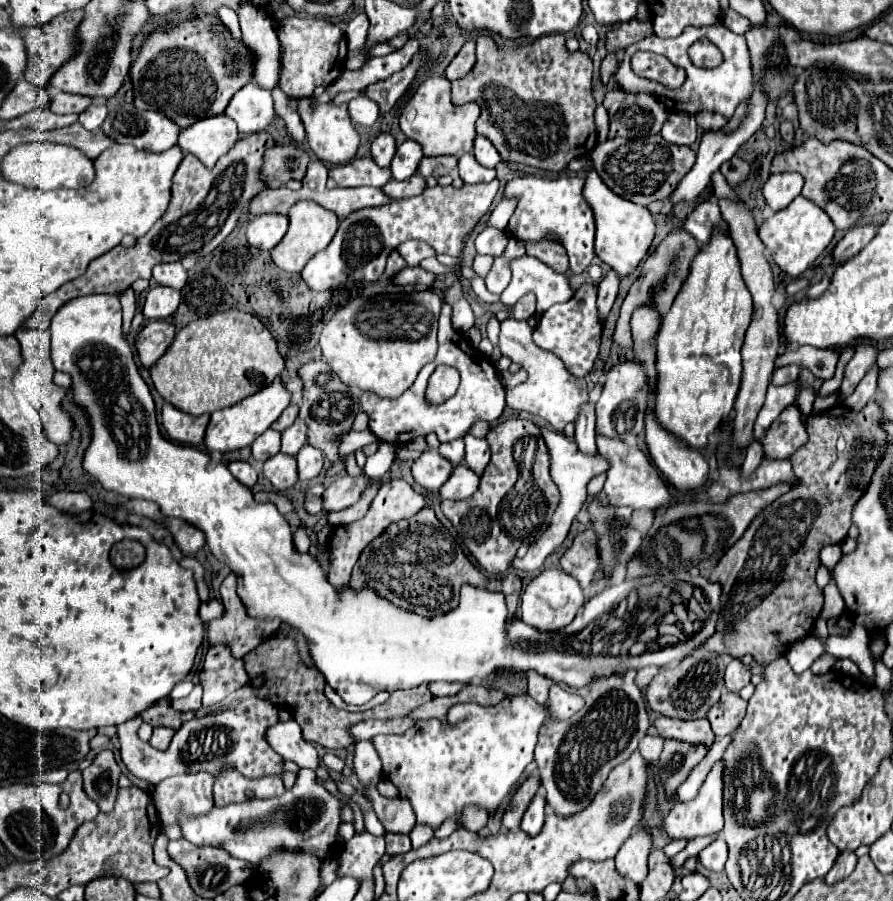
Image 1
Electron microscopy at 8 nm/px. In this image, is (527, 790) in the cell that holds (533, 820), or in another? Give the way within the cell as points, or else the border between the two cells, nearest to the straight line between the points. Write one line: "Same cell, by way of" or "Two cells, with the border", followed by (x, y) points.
Two cells, with the border (526, 812), (528, 810), (528, 807), (530, 806), (530, 803), (532, 802), (532, 799), (539, 792)

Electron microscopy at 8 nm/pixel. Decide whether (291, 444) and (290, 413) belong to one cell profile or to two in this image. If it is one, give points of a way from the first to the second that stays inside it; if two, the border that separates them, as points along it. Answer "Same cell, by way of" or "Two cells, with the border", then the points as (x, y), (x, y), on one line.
Two cells, with the border (281, 432), (284, 432), (286, 429), (288, 429), (288, 427), (291, 427), (297, 421), (297, 418), (299, 418)

